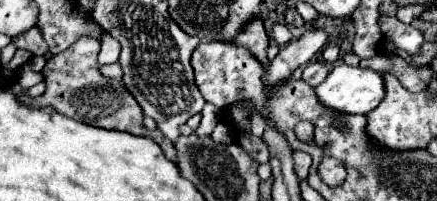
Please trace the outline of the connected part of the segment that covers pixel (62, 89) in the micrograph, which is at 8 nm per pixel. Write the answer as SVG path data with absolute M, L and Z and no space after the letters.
M93 37L77 39L77 43L73 43L63 53L53 55L45 63L45 67L41 71L43 81L47 85L45 93L41 97L35 98L28 95L16 95L17 99L25 105L31 105L31 107L49 105L49 107L57 109L59 113L73 117L73 119L87 123L87 125L125 131L131 135L147 135L155 143L159 143L159 147L163 149L167 159L177 163L177 151L175 151L173 143L169 139L165 139L165 135L161 135L159 129L151 133L143 127L143 113L141 113L139 103L133 99L133 95L129 95L129 91L121 79L107 79L105 75L101 75L97 55L99 55L99 41L97 39L93 39Z

